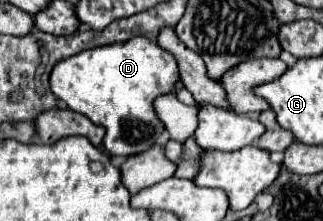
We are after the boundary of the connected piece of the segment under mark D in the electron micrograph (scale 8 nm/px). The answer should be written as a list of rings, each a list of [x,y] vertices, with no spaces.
[[[130,39],[128,43],[82,51],[80,55],[62,59],[50,75],[50,87],[52,87],[52,93],[60,101],[64,101],[72,111],[86,115],[92,123],[102,125],[106,129],[104,151],[108,155],[130,157],[150,149],[154,141],[164,133],[164,125],[154,111],[154,99],[166,93],[174,93],[178,79],[180,79],[178,61],[174,59],[174,55],[160,49],[150,39]]]

